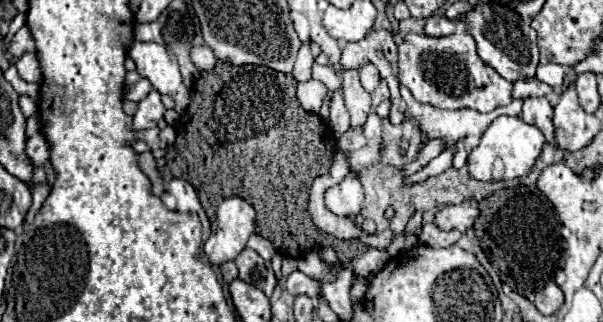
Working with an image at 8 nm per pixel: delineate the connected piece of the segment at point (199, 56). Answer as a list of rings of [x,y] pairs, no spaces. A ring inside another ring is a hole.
[[[202,44],[202,46],[194,46],[192,48],[192,62],[196,64],[196,68],[198,70],[210,70],[210,68],[214,68],[214,50],[210,48],[210,46],[206,46],[206,44]]]

